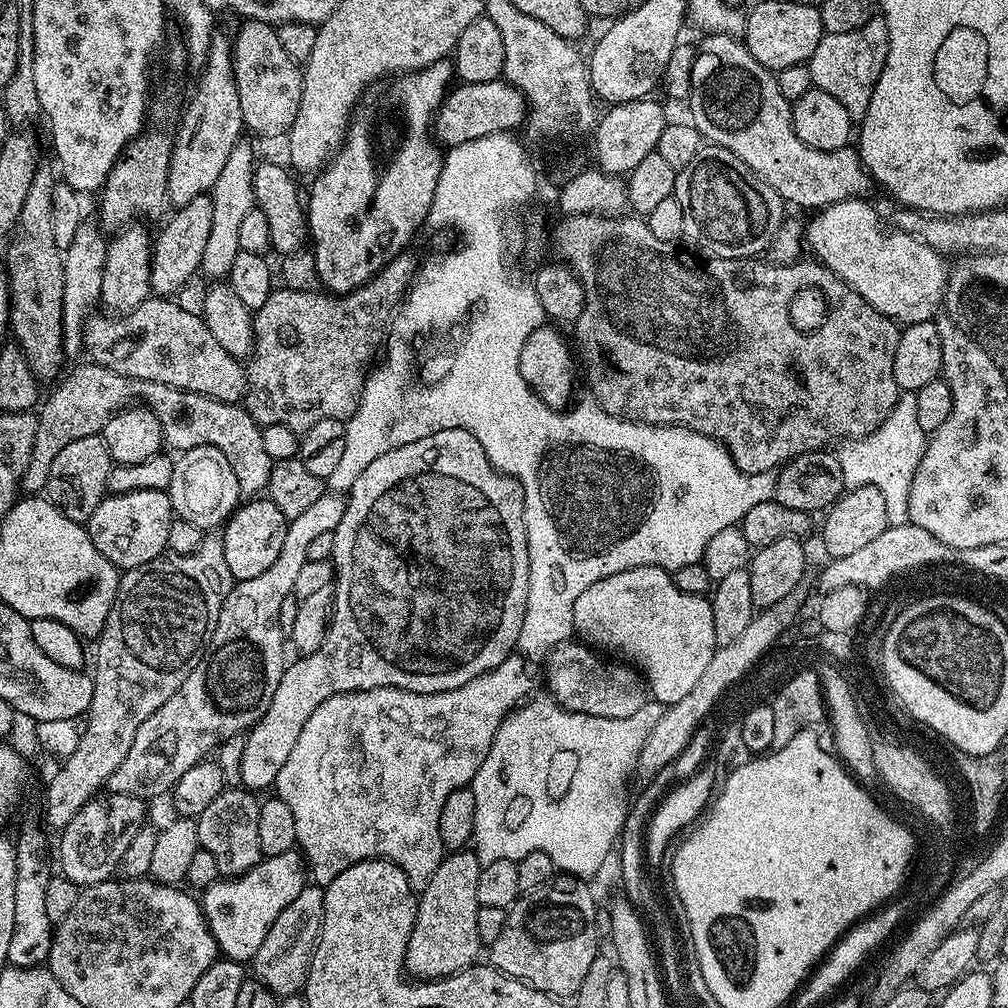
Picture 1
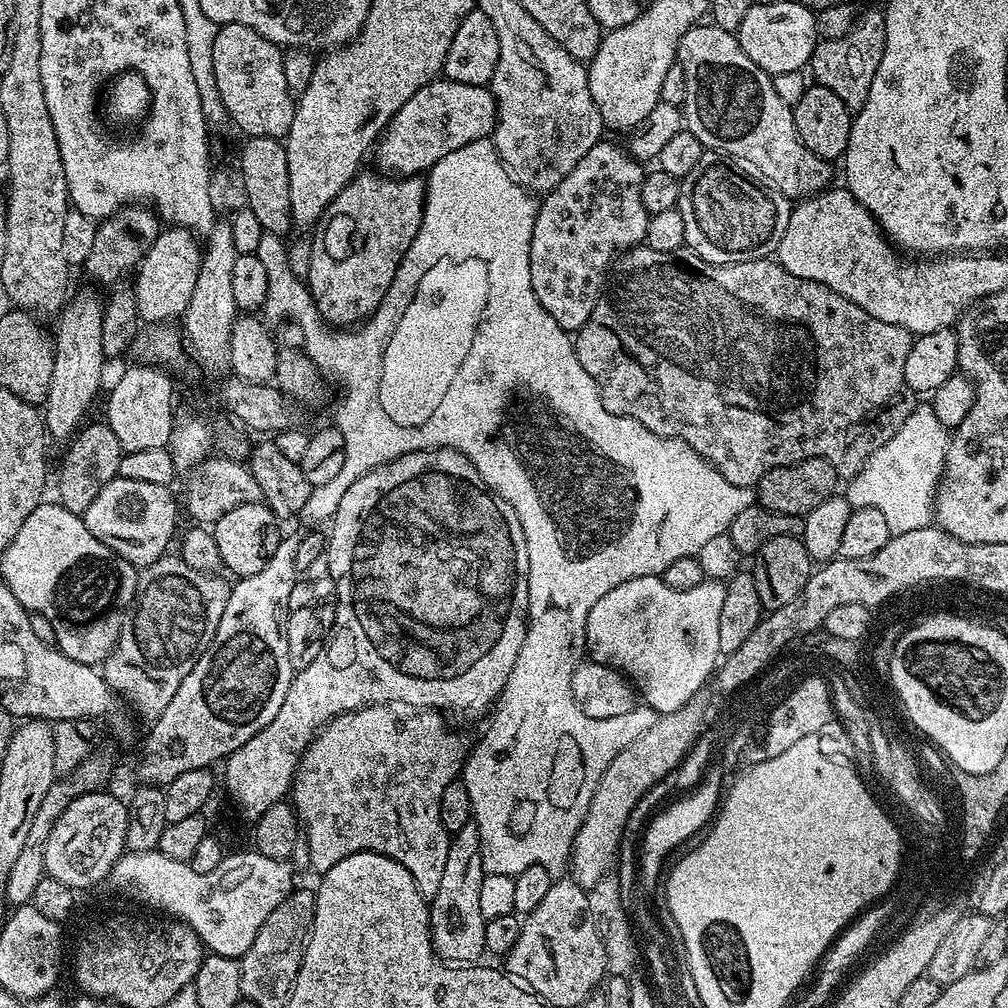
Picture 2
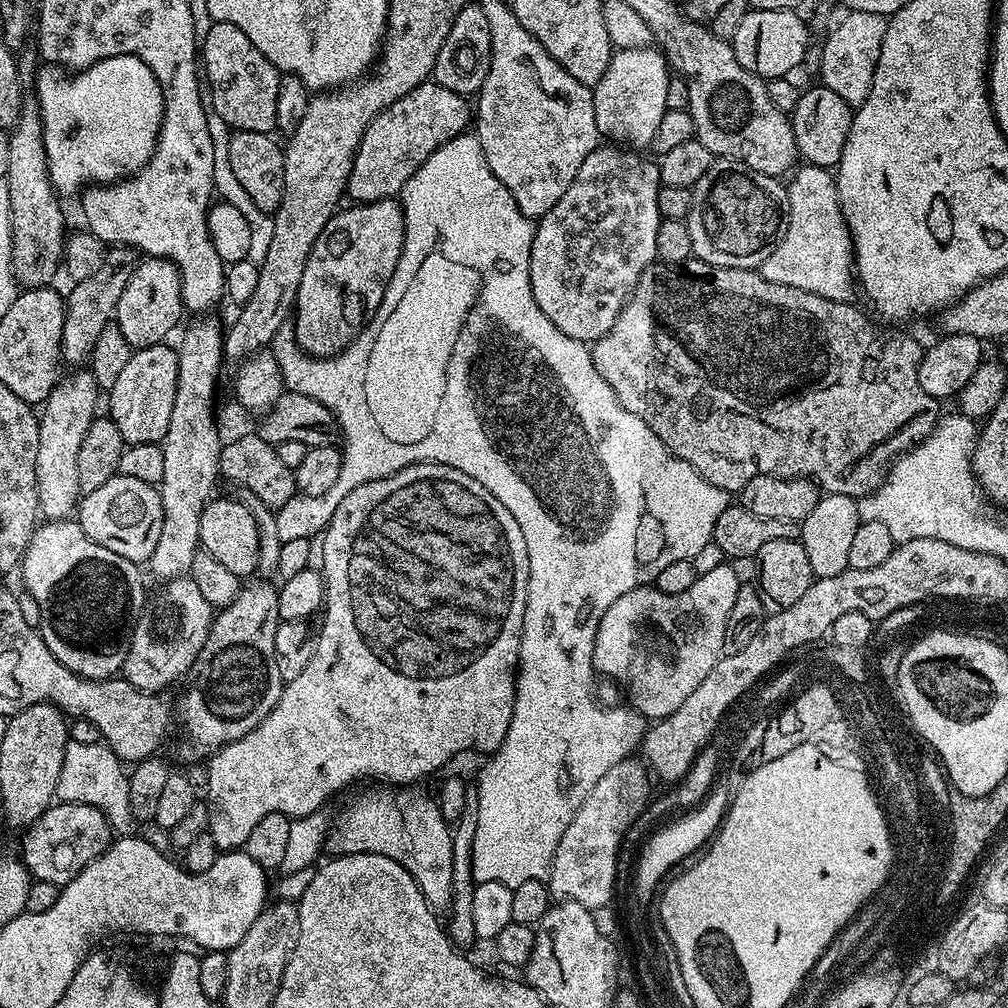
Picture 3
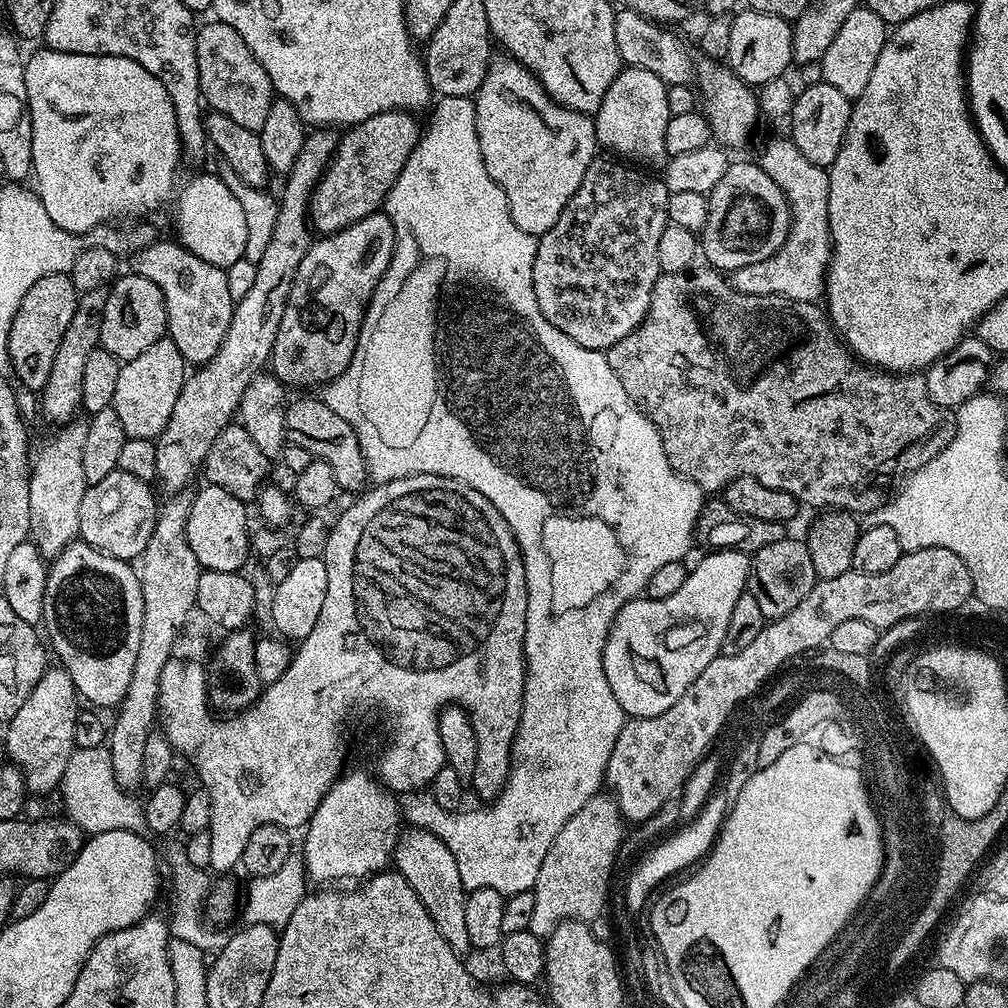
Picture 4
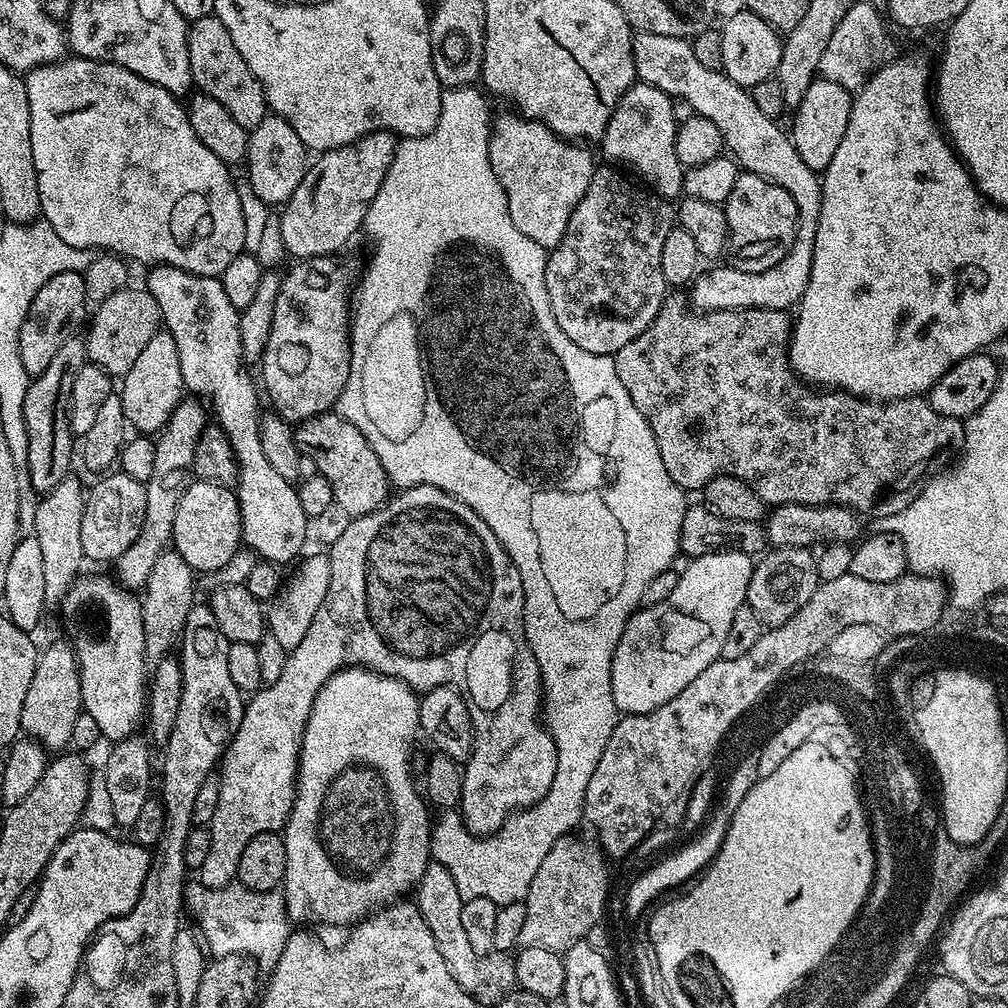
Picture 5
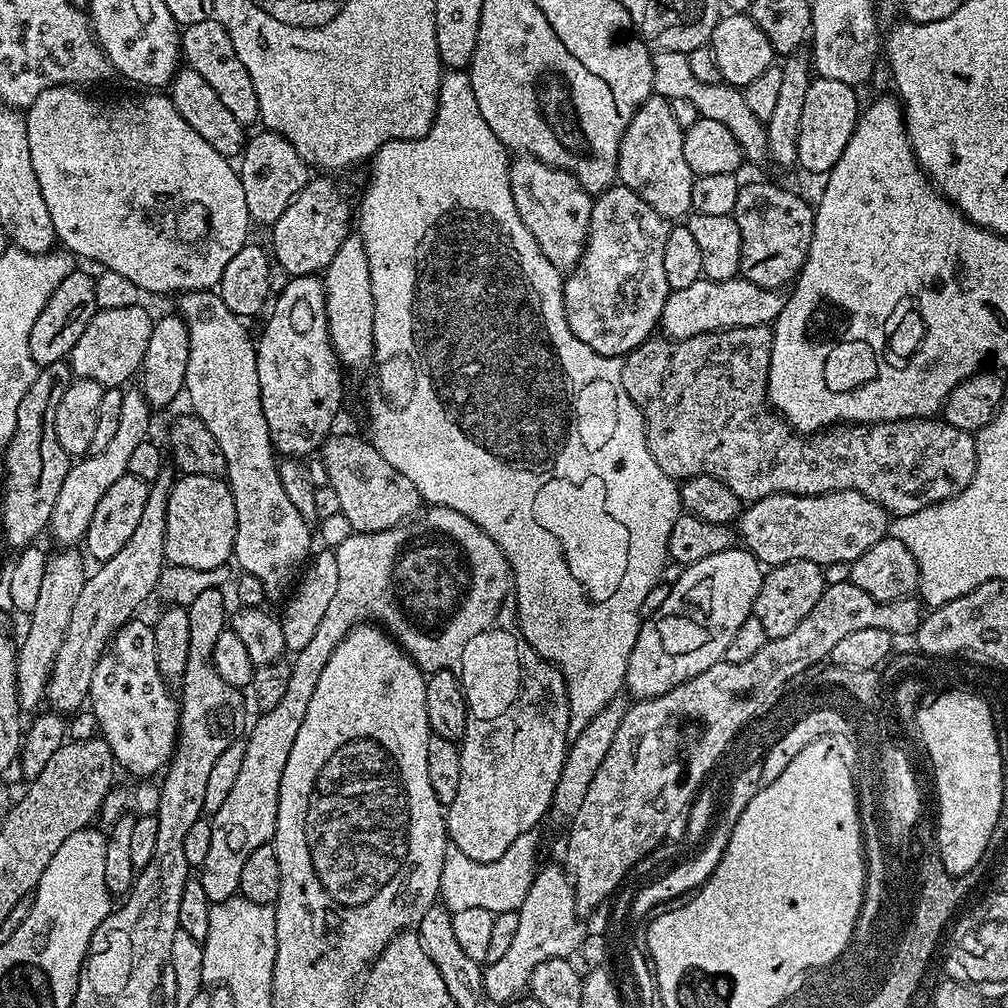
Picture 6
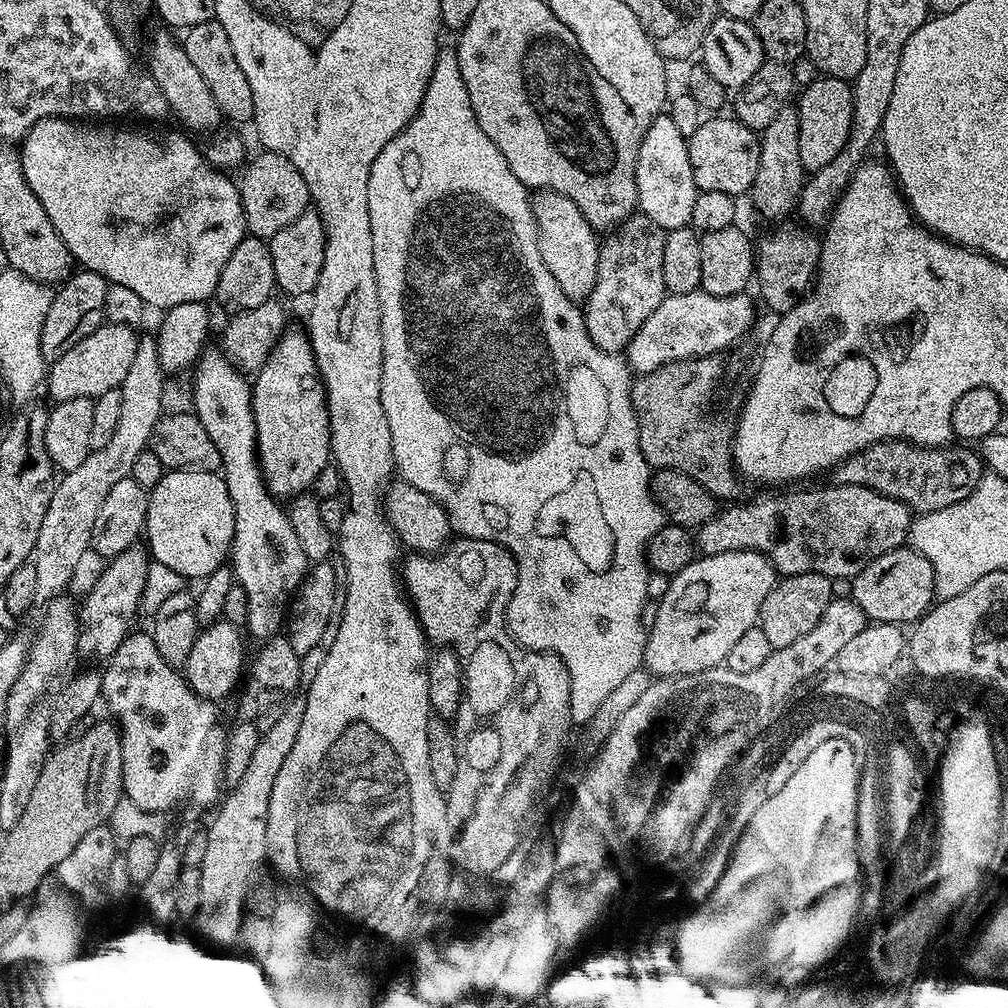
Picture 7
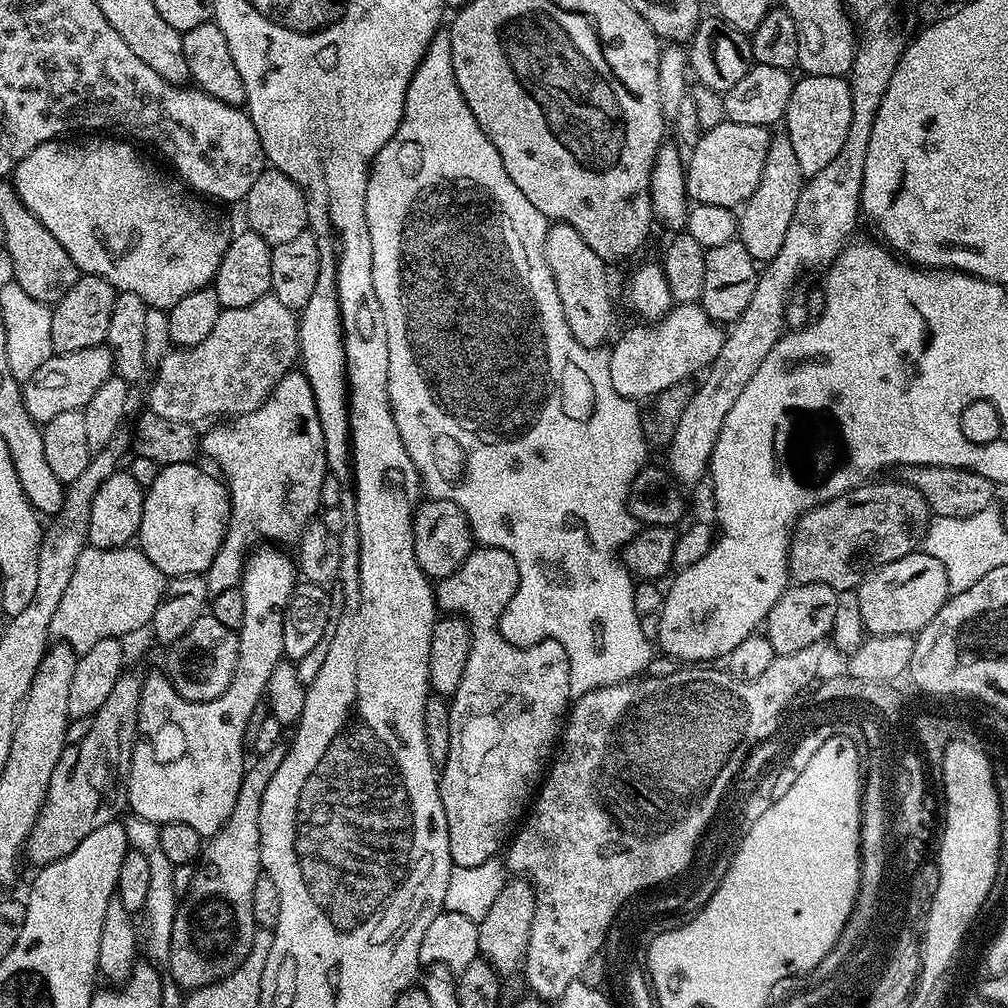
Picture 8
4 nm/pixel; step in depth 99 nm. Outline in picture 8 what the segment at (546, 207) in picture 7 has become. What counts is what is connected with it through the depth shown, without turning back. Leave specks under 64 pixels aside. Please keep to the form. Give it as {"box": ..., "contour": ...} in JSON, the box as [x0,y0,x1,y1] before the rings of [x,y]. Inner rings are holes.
{"box":[544,223,612,348],"contour":[[[553,223],[544,243],[546,266],[554,278],[558,290],[558,302],[562,302],[562,314],[566,314],[566,326],[578,342],[587,348],[601,347],[612,328],[612,292],[608,289],[606,262],[586,246],[586,238],[569,224]]]}

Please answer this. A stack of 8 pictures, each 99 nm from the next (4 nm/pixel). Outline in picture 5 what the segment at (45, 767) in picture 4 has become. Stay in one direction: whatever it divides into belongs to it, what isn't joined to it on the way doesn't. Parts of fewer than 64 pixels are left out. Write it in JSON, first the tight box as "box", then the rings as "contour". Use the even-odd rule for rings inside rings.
{"box":[18,639,82,750],"contour":[[[67,639],[56,640],[36,657],[34,678],[30,678],[30,690],[26,690],[26,702],[22,702],[22,714],[18,718],[21,729],[41,748],[64,750],[72,743],[74,722],[82,710],[82,682],[76,650]]]}

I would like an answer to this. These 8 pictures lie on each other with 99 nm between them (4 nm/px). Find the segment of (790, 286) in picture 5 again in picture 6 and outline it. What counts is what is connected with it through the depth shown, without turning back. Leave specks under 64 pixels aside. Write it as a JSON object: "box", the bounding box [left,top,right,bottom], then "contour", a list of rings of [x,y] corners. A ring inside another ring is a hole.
{"box":[652,52,786,340],"contour":[[[656,52],[652,58],[652,69],[654,70],[652,87],[655,95],[664,96],[669,102],[674,98],[686,98],[694,102],[694,106],[699,110],[703,119],[722,122],[722,126],[726,126],[726,130],[734,134],[745,161],[762,160],[764,162],[768,160],[765,121],[754,118],[754,114],[750,114],[741,89],[723,82],[719,84],[698,82],[698,78],[694,78],[694,73],[690,70],[687,55],[682,52]],[[701,278],[686,290],[669,291],[660,315],[659,327],[663,335],[674,340],[685,340],[707,332],[721,332],[724,328],[771,325],[782,314],[786,299],[783,291],[754,286],[754,282],[735,280],[709,280]]]}

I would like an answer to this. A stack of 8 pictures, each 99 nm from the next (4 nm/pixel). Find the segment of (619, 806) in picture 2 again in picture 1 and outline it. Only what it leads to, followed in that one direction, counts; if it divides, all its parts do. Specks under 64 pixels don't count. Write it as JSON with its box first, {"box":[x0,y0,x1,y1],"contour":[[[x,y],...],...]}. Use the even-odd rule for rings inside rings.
{"box":[635,591,801,776],"contour":[[[799,591],[791,592],[786,598],[782,598],[782,602],[753,615],[750,626],[746,626],[743,634],[734,638],[730,646],[717,647],[716,653],[710,658],[710,666],[706,666],[706,671],[702,674],[702,678],[698,678],[694,690],[690,690],[690,694],[686,694],[682,702],[667,705],[662,718],[658,718],[657,725],[654,726],[654,730],[650,732],[642,746],[640,757],[636,759],[635,771],[637,773],[641,772],[644,776],[656,776],[667,764],[674,763],[687,750],[696,727],[709,715],[707,705],[711,703],[712,697],[716,696],[720,688],[723,688],[729,681],[737,679],[740,672],[743,672],[744,668],[747,668],[748,664],[768,647],[769,640],[780,632],[784,624],[788,624],[788,620],[797,619],[801,615],[800,595]]]}

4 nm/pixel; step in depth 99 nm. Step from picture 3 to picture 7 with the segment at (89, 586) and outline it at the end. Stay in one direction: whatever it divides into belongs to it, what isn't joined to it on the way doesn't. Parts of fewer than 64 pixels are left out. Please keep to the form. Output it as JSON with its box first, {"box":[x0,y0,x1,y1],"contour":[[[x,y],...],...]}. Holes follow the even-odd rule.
{"box":[100,631,229,813],"contour":[[[129,631],[122,646],[118,646],[103,665],[100,691],[103,707],[112,711],[111,719],[118,725],[122,738],[124,796],[142,806],[142,810],[155,812],[171,813],[172,808],[188,803],[196,808],[211,809],[222,796],[229,729],[226,726],[224,729],[216,713],[217,705],[197,696],[183,675],[158,654],[151,635],[147,631],[136,631]]]}

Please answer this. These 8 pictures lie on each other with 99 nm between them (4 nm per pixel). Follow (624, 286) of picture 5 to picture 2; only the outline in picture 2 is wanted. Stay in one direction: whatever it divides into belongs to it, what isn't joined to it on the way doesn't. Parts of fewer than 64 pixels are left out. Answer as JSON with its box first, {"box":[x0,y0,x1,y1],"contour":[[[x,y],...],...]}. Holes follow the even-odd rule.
{"box":[530,138,650,334],"contour":[[[608,138],[601,139],[600,143],[586,150],[582,162],[578,162],[578,166],[574,166],[574,170],[570,170],[562,182],[558,182],[553,192],[547,193],[539,201],[536,209],[534,234],[530,242],[530,282],[546,314],[550,314],[550,318],[554,318],[554,322],[558,322],[558,326],[562,326],[569,334],[576,334],[583,324],[585,327],[591,321],[592,312],[609,279],[608,267],[611,264],[613,267],[618,253],[625,247],[624,236],[631,232],[643,234],[648,228],[650,214],[646,206],[642,206],[645,165],[635,160],[632,153],[621,145],[620,148],[611,144]]]}

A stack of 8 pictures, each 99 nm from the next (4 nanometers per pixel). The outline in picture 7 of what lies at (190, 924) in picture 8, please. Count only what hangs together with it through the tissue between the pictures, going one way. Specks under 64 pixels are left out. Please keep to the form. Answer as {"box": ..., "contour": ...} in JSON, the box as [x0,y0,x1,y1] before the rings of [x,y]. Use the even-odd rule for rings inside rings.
{"box":[195,698,304,950],"contour":[[[297,698],[293,704],[287,705],[282,718],[278,719],[270,730],[260,733],[260,741],[251,755],[250,766],[246,774],[239,779],[238,784],[227,789],[226,795],[219,801],[215,809],[216,817],[212,824],[207,825],[208,841],[206,842],[206,855],[203,856],[199,870],[202,874],[202,902],[196,911],[195,927],[200,927],[200,932],[212,944],[217,944],[217,949],[228,950],[232,943],[239,941],[246,919],[244,899],[246,898],[246,882],[250,882],[250,874],[265,863],[268,855],[266,842],[266,818],[270,814],[270,790],[274,790],[274,782],[278,779],[278,770],[286,763],[286,754],[294,746],[294,738],[298,738],[298,726],[302,726],[302,713],[304,713],[303,699]]]}

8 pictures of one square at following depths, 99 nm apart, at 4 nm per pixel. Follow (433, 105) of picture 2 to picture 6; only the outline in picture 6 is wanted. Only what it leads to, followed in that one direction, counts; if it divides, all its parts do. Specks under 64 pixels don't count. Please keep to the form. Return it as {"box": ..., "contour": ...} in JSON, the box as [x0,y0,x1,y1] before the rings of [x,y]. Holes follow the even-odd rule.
{"box":[270,174,354,277],"contour":[[[320,174],[317,178],[309,179],[308,185],[300,191],[282,210],[282,218],[271,225],[272,248],[270,256],[273,261],[289,277],[293,276],[315,276],[323,273],[325,268],[334,262],[334,254],[346,242],[350,235],[351,226],[354,224],[354,208],[344,201],[340,188],[327,175]]]}

